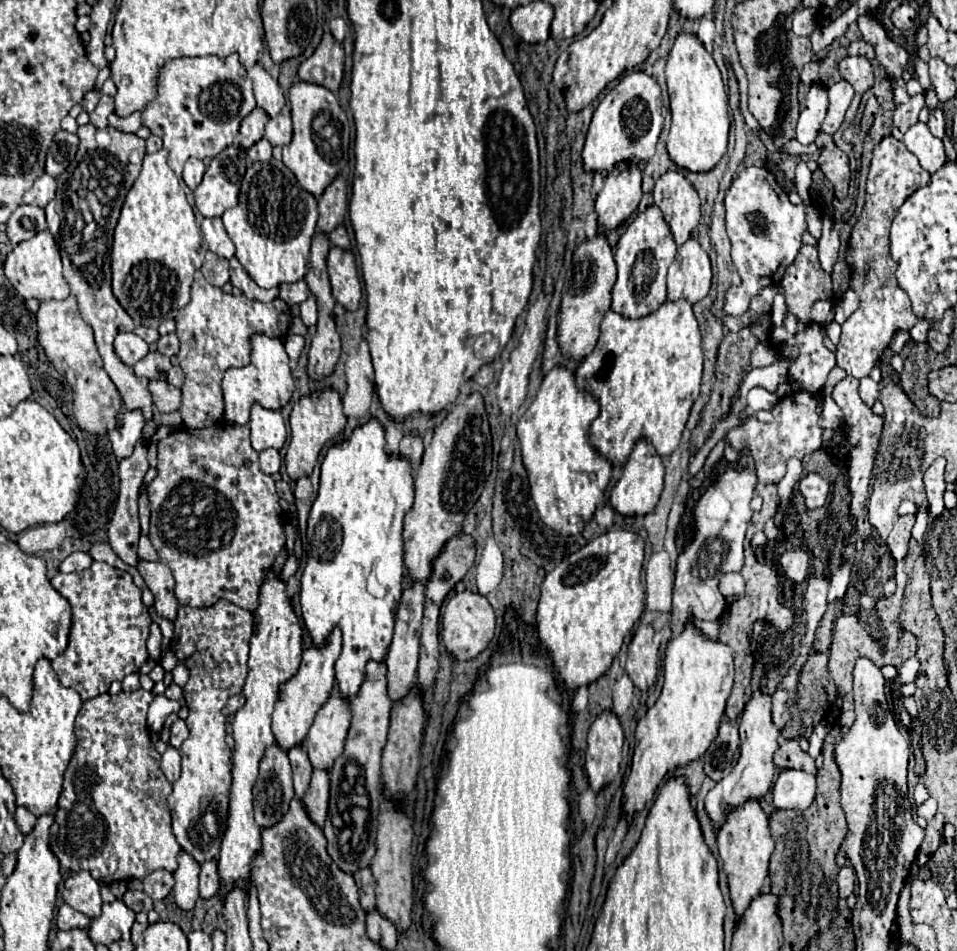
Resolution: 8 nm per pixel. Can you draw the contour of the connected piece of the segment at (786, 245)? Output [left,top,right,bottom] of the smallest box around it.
[723,167,807,317]

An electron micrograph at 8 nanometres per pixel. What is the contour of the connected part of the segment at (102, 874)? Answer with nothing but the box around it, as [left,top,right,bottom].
[51,689,181,885]

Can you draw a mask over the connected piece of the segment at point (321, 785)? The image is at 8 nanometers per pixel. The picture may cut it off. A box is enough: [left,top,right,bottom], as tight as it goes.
[303,769,329,827]

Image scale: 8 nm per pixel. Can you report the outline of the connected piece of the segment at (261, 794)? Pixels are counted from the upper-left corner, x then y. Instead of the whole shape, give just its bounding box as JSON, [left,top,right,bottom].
[253,745,293,829]

